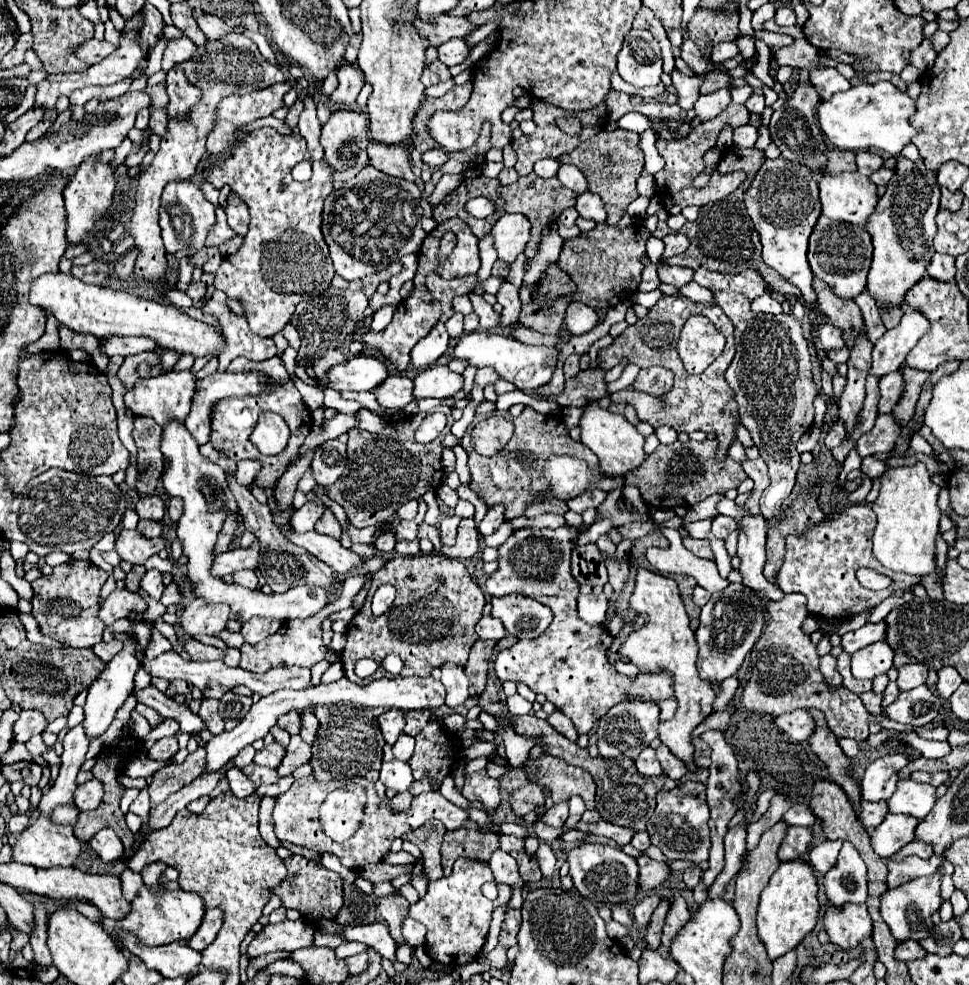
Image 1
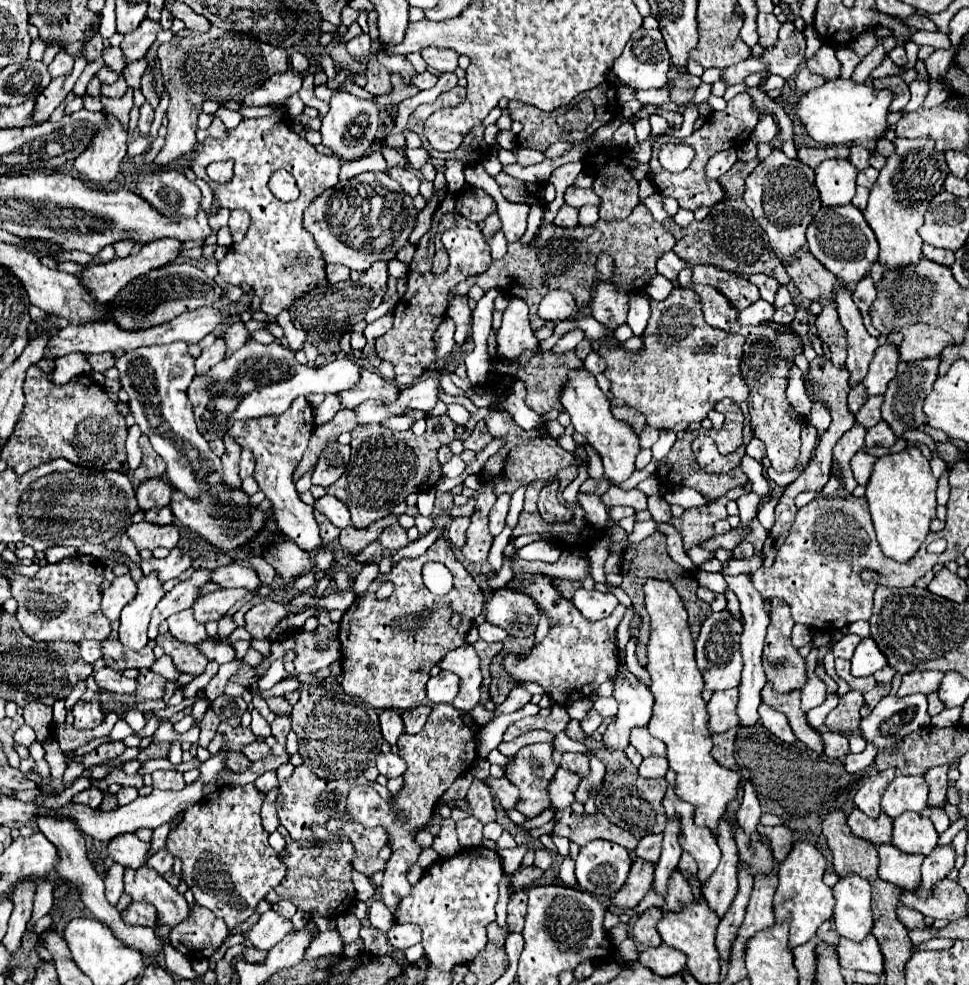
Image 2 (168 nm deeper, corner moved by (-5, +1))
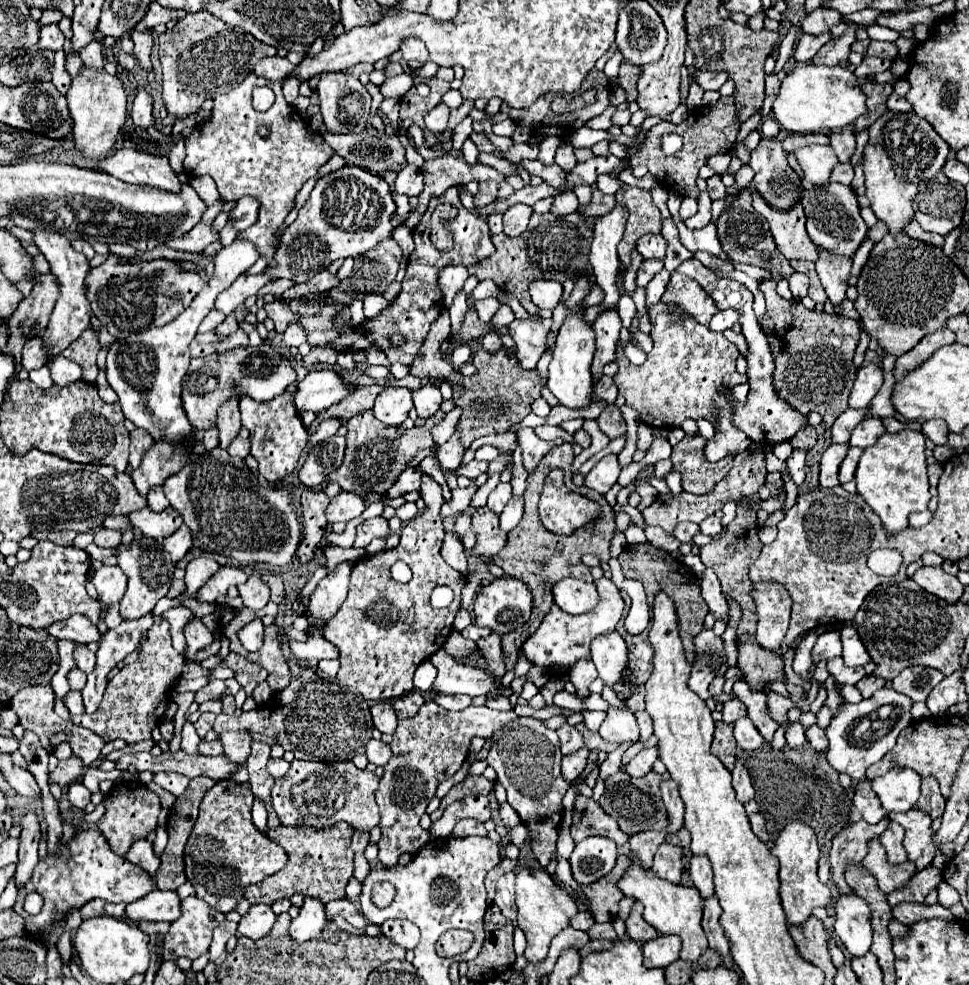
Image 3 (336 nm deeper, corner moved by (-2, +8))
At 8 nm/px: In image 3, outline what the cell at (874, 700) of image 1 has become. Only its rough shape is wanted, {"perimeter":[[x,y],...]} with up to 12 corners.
{"perimeter":[[867,675],[857,683],[859,693],[867,699],[885,685],[885,679]]}

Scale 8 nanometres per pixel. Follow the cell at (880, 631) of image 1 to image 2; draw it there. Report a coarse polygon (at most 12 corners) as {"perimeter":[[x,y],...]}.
{"perimeter":[[856,634],[842,636],[834,644],[836,658],[848,658],[860,642]]}

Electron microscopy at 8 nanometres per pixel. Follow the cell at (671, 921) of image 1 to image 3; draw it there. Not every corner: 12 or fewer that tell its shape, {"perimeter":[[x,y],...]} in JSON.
{"perimeter":[[663,843],[651,871],[679,885],[683,849]]}

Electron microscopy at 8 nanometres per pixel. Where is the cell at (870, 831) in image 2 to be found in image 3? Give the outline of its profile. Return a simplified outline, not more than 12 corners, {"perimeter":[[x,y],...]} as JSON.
{"perimeter":[[891,819],[877,825],[847,823],[829,851],[833,883],[845,883],[845,865],[861,863],[869,841],[889,829]]}

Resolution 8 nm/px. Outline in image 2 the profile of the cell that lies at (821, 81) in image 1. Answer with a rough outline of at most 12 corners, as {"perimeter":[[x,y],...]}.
{"perimeter":[[836,46],[822,48],[806,60],[812,72],[834,80],[840,76]]}

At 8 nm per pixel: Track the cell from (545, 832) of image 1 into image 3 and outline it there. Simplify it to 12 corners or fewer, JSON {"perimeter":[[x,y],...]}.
{"perimeter":[[579,795],[573,807],[575,843],[591,835],[629,839],[599,803]]}

